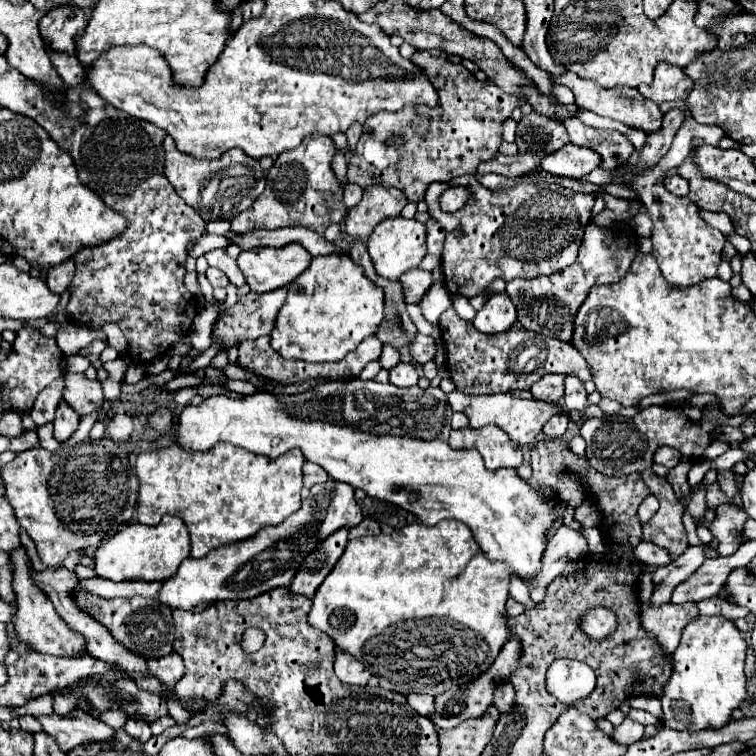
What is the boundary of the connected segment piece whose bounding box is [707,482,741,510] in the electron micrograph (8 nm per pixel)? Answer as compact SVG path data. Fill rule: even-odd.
M713 482L707 486L707 508L717 510L719 504L735 504L741 508L741 498L727 498L719 486L719 482Z

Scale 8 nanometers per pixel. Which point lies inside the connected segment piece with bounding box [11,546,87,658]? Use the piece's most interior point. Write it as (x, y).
(37, 624)

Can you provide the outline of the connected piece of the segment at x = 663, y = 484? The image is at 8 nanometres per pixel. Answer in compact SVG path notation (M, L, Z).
M651 468L643 472L643 480L649 486L651 494L655 494L661 502L655 516L647 524L643 524L643 540L663 546L671 550L671 554L681 554L689 546L687 532L681 522L681 502L677 500L671 484L665 478L659 478Z

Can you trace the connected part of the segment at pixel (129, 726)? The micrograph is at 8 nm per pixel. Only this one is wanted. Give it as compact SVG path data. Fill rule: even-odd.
M128 718L123 728L131 737L142 743L147 742L152 737L149 724L143 720Z

